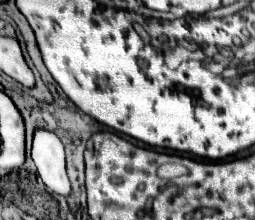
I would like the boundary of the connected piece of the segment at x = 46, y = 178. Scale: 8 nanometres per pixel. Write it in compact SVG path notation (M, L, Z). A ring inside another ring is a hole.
M36 128L32 142L32 160L38 168L38 176L50 192L70 196L70 182L64 166L64 144L54 132Z

